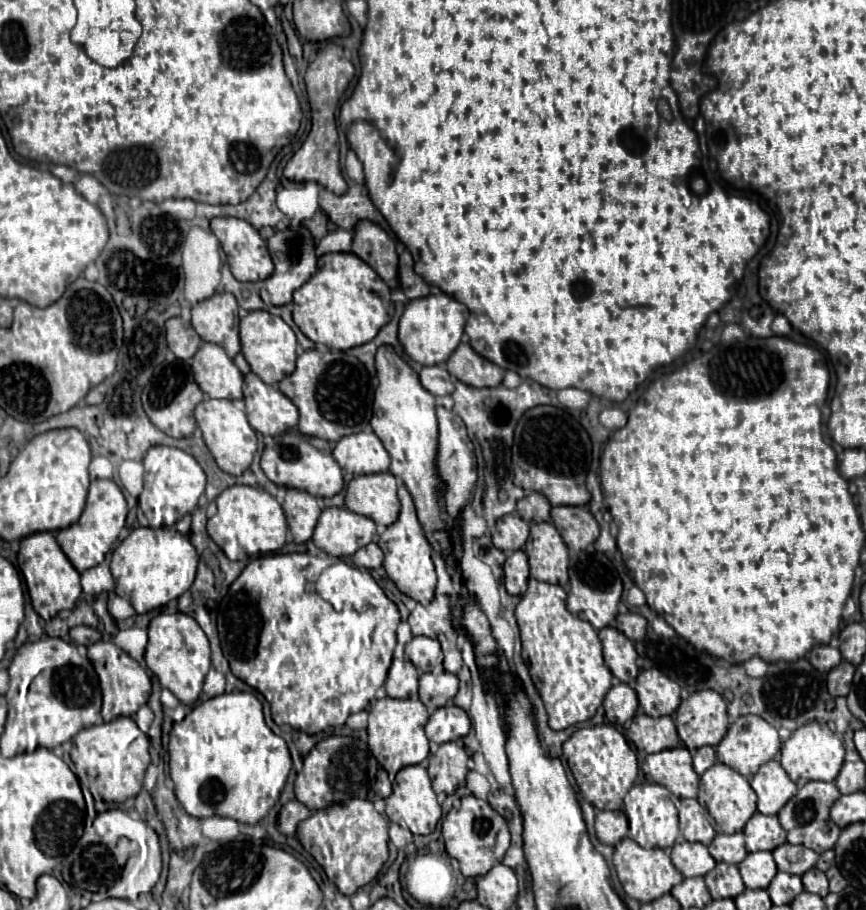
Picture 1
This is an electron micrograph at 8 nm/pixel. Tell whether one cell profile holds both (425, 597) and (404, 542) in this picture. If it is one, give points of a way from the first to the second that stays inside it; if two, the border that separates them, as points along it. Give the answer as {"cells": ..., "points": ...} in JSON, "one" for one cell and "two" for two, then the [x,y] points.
{"cells":"one","points":[[417,595]]}

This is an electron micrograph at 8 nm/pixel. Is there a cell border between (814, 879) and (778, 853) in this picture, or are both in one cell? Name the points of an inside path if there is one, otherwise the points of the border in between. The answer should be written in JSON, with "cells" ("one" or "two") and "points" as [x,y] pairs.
{"cells":"two","points":[[801,877],[803,874],[805,874],[805,872],[808,872],[809,870],[811,870],[811,868],[816,867]]}

